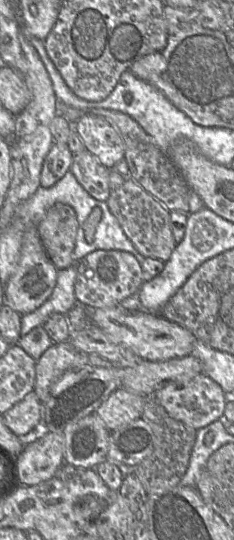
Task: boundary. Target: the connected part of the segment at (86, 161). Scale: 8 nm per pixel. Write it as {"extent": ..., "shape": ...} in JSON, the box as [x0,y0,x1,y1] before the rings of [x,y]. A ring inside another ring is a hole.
{"extent":[70,152,112,201],"shape":[[[90,152],[74,154],[70,170],[82,187],[95,199],[107,201],[112,191],[109,186],[110,169],[102,165]]]}

